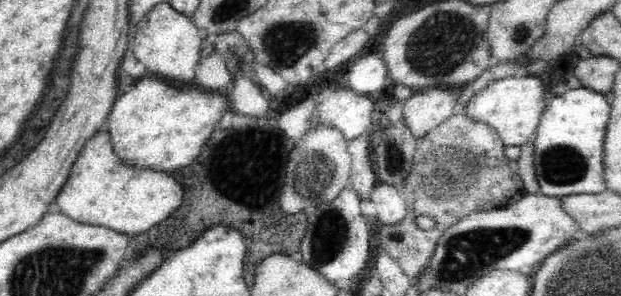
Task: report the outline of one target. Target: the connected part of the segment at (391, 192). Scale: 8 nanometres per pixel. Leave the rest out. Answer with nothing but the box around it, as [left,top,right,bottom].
[370,182,406,224]

